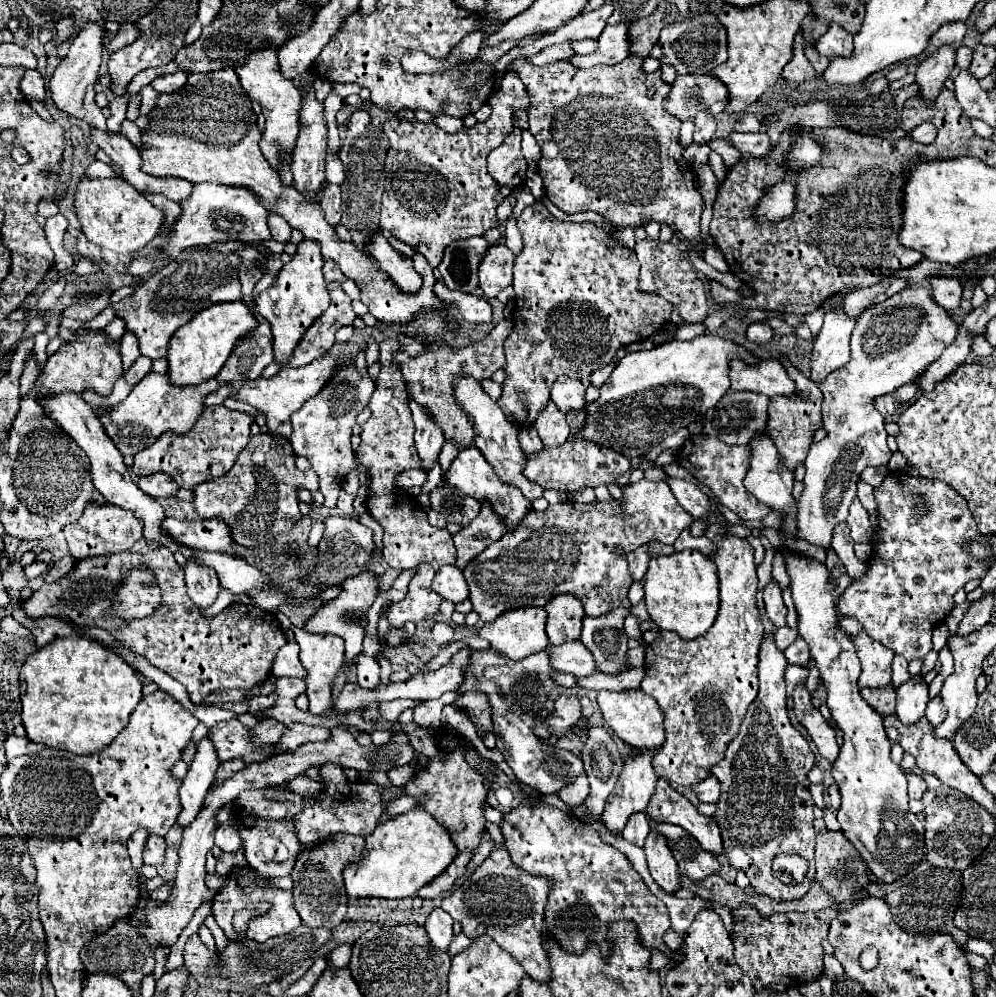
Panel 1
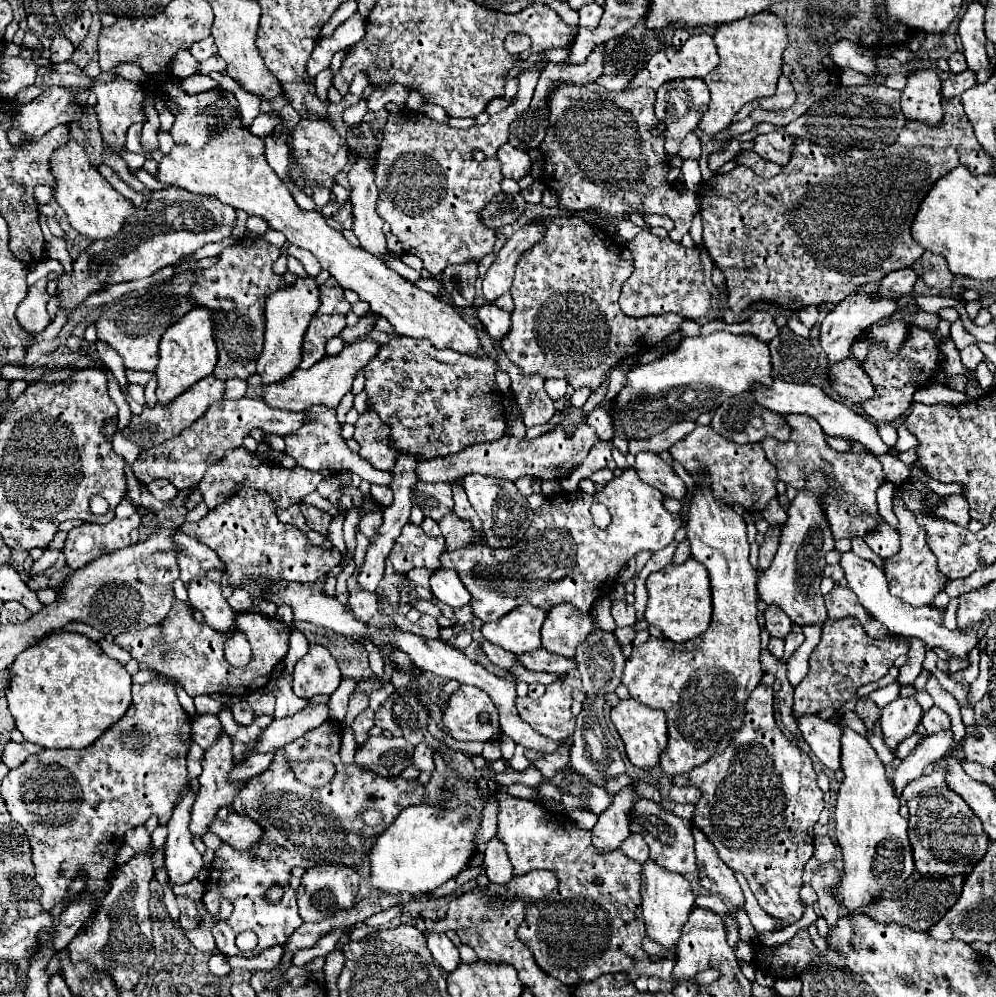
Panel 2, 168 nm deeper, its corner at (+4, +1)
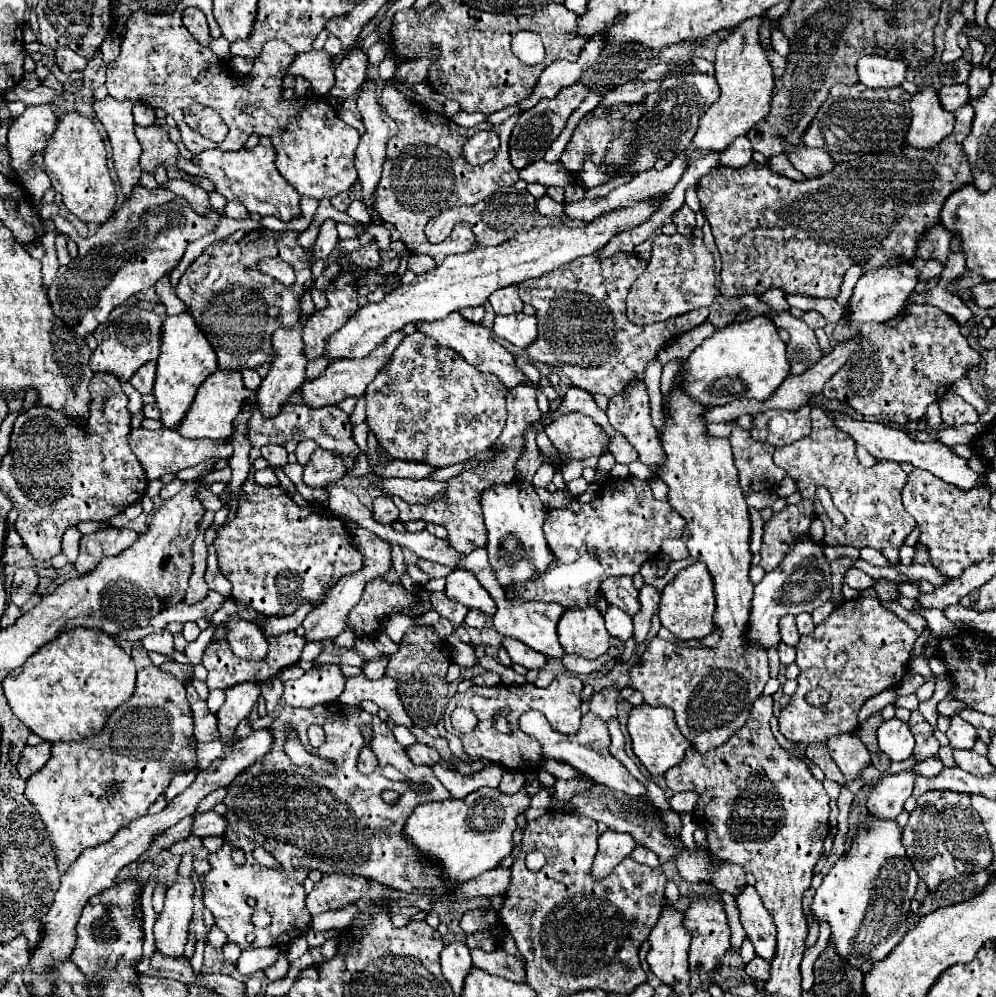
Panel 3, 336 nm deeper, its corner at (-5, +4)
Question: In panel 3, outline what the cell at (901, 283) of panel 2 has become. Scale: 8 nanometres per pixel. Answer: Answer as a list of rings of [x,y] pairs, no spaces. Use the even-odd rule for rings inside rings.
[[[927,260],[927,262],[923,262],[923,266],[919,268],[919,282],[931,280],[931,278],[939,276],[941,272],[943,272],[943,266],[941,266],[937,260]]]

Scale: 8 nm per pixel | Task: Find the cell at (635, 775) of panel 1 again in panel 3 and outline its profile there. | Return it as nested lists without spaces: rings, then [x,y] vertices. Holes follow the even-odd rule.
[[[607,828],[599,836],[599,852],[593,862],[593,878],[605,878],[625,856],[629,856],[635,848],[635,840],[631,834],[615,832]]]

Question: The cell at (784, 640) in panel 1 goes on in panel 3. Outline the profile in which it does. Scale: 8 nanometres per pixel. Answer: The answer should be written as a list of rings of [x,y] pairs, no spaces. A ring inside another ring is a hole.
[[[779,642],[777,650],[779,650],[779,658],[781,658],[781,664],[789,666],[791,662],[795,662],[795,648],[793,648],[793,646],[787,646],[787,644]]]

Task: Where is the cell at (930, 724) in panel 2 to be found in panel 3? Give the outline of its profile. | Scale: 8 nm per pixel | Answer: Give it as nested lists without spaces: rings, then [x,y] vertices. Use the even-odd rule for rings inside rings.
[[[951,716],[951,724],[947,728],[947,738],[951,742],[951,748],[973,748],[977,740],[977,730],[969,722],[965,722],[959,716]]]

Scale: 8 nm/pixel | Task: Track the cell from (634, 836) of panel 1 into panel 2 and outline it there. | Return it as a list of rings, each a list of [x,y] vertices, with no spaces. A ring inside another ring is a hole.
[[[630,835],[630,837],[622,843],[620,851],[622,851],[626,857],[630,857],[630,859],[642,863],[642,865],[648,861],[648,845],[646,845],[646,841],[642,841],[642,837]]]

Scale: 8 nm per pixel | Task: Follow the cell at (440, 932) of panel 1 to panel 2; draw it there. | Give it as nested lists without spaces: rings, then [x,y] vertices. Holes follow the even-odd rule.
[[[430,933],[428,935],[428,949],[434,957],[434,961],[446,971],[452,973],[460,965],[458,949],[456,945],[446,937],[446,933]]]

